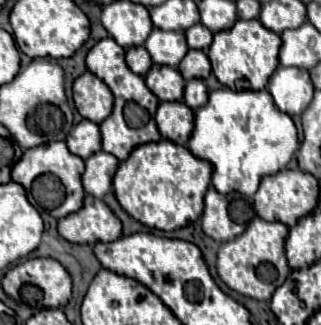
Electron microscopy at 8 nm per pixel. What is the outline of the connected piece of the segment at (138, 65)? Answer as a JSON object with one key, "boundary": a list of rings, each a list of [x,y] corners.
{"boundary":[[[136,46],[136,48],[126,50],[126,62],[128,62],[130,70],[134,70],[140,76],[146,76],[146,72],[152,66],[152,58],[144,46]]]}

